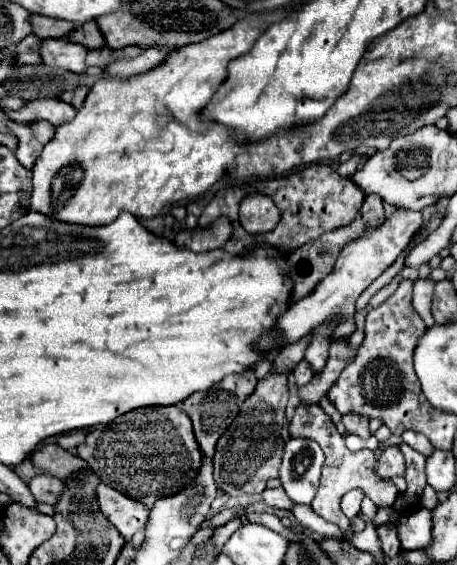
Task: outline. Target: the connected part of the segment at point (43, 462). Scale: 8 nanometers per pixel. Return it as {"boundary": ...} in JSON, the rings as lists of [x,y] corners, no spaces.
{"boundary":[[[56,443],[44,445],[42,449],[34,451],[34,453],[30,455],[30,461],[32,461],[38,469],[42,469],[42,471],[58,477],[58,479],[66,479],[70,473],[86,467],[84,459],[68,453],[66,449],[58,447]]]}

